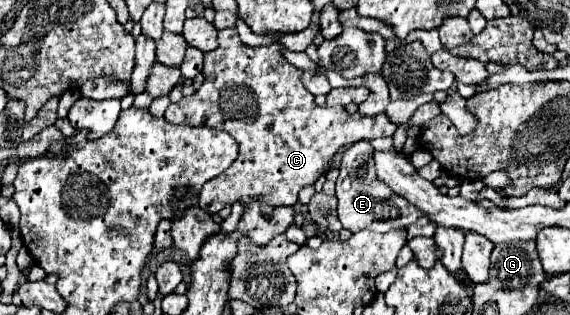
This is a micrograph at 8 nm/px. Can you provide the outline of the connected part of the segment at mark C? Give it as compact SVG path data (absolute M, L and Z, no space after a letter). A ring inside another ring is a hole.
M236 28L218 32L218 48L204 54L202 72L202 86L192 96L170 104L164 118L172 124L226 130L240 146L236 162L202 186L198 204L210 214L236 200L248 204L250 198L264 198L270 206L294 206L298 192L322 176L324 166L334 160L340 148L358 140L392 136L394 132L384 134L384 128L390 130L390 126L396 130L386 114L350 116L342 106L320 108L302 86L302 70L286 62L280 42L246 46L240 42Z

